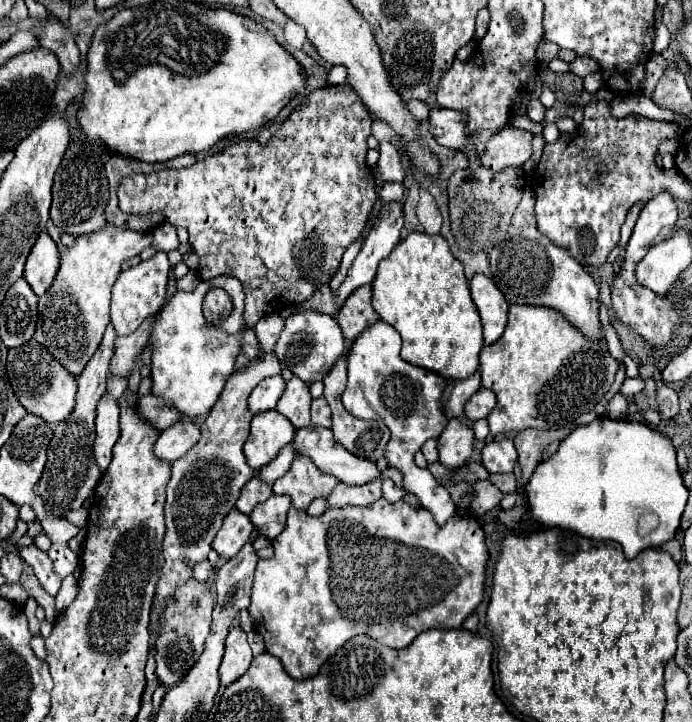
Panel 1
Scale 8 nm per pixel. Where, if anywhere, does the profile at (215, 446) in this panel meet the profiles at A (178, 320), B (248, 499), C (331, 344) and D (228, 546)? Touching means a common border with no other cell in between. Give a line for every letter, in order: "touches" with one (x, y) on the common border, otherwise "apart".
A: touches (221, 391)
B: touches (240, 490)
C: touches (277, 357)
D: touches (219, 527)

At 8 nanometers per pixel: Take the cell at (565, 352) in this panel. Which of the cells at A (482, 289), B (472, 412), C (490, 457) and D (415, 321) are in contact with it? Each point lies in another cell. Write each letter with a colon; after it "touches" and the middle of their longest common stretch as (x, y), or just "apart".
A: touches (503, 330)
B: touches (495, 399)
C: touches (503, 435)
D: touches (478, 357)

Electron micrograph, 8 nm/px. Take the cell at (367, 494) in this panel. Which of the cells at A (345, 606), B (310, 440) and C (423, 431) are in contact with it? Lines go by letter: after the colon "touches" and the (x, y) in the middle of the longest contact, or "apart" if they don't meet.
A: touches (356, 505)
B: touches (359, 485)
C: touches (399, 473)

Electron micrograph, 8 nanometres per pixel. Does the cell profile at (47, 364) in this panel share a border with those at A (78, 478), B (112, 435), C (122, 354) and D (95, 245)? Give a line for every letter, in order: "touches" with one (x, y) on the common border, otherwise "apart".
A: touches (73, 406)
B: apart
C: apart
D: touches (54, 358)

